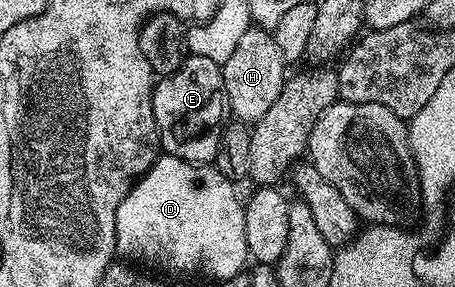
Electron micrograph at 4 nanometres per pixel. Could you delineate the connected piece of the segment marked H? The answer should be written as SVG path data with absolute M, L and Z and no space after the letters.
M251 27L242 34L238 47L222 66L226 94L228 95L229 113L239 123L253 125L270 110L270 105L282 94L282 86L286 79L286 61L282 58L282 50L278 50L278 42L274 42L271 31L266 28Z

